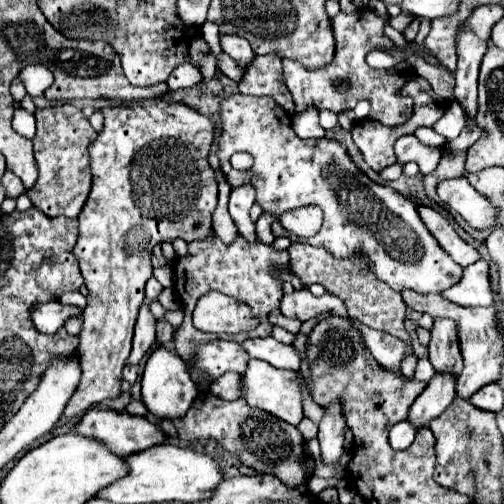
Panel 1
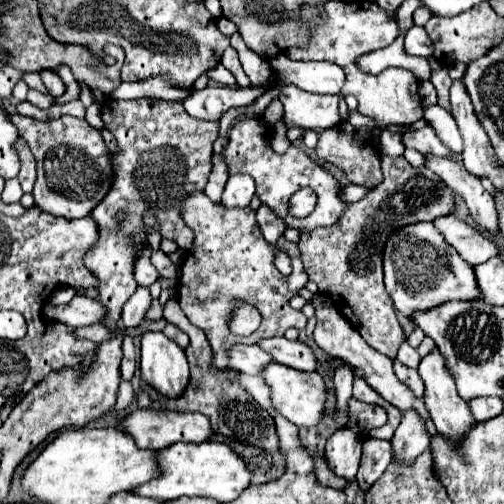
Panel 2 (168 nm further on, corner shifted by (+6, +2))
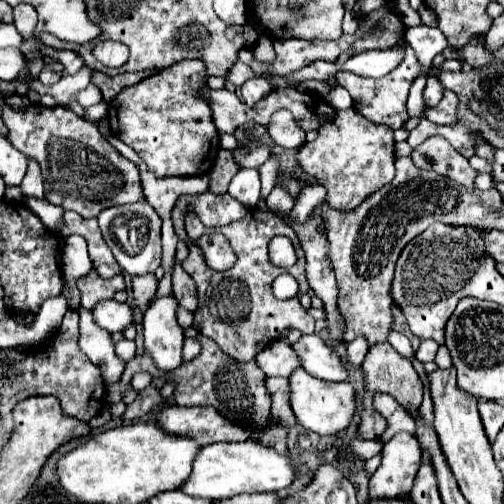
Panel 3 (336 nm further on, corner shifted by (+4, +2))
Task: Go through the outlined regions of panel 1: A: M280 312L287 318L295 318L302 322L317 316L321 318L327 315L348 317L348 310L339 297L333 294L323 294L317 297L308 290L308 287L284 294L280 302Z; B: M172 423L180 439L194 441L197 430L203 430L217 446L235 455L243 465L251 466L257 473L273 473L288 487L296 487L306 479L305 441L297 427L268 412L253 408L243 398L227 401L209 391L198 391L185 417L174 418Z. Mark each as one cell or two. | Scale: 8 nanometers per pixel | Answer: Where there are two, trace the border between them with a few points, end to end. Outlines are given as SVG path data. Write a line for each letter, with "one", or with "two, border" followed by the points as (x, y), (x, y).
A: one
B: one

